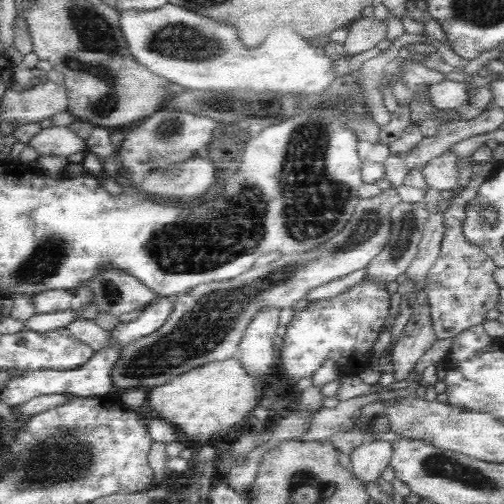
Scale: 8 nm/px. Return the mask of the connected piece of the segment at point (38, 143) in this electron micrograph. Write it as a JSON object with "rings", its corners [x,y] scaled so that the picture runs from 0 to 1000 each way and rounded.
{"rings":[[[103,248],[99,254],[85,254],[56,288],[67,292],[77,308],[87,310],[135,312],[151,302],[175,300],[171,278],[133,250]]]}

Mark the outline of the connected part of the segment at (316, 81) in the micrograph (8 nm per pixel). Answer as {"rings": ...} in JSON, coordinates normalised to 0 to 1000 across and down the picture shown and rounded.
{"rings":[[[335,6],[302,20],[242,20],[234,54],[268,127],[369,179],[544,179],[623,196],[665,155],[639,83],[599,79],[579,60],[548,60],[512,99],[480,99],[452,52],[425,52],[425,42]]]}

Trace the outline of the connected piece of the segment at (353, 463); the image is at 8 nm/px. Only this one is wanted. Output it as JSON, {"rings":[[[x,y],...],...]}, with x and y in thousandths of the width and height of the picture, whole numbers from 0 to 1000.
{"rings":[[[724,875],[688,901],[696,940],[718,962],[746,958],[772,925],[778,891],[764,875]]]}

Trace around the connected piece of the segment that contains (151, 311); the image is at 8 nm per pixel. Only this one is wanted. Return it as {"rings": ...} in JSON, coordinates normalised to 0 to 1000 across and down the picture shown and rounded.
{"rings":[[[317,589],[282,615],[282,621],[268,635],[230,647],[218,661],[226,661],[242,681],[298,663],[329,639],[341,609],[339,591]]]}

